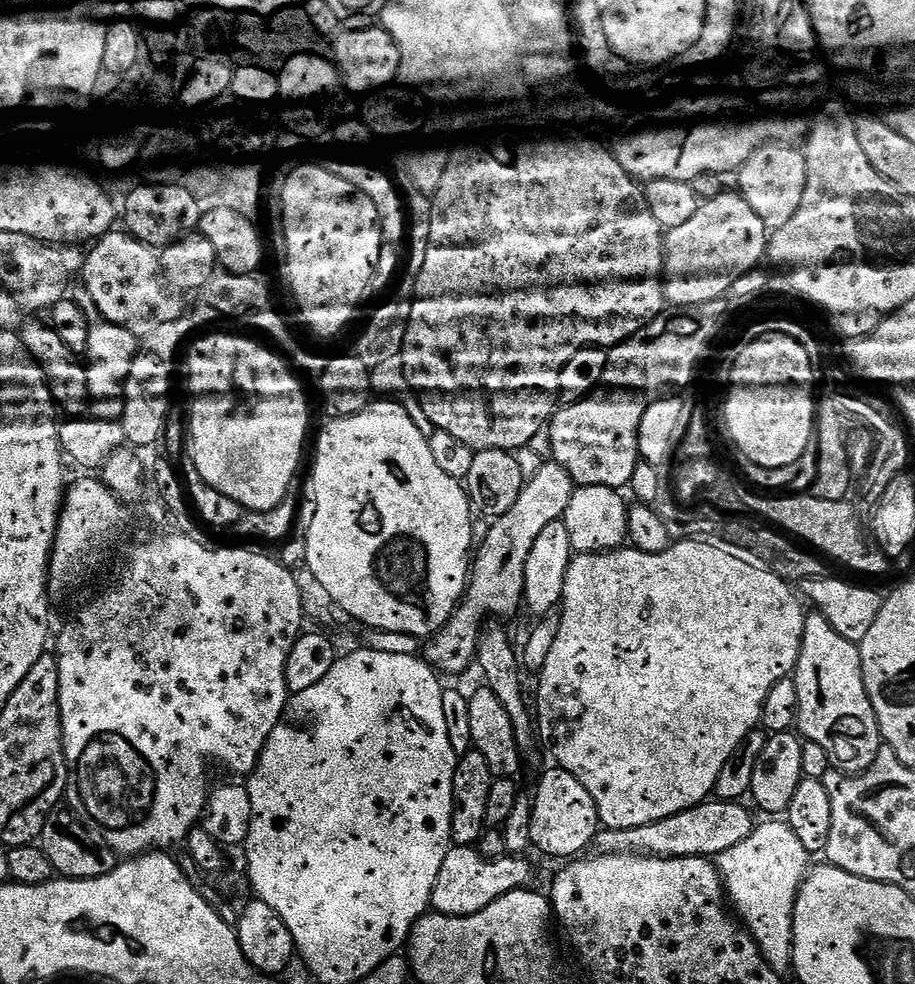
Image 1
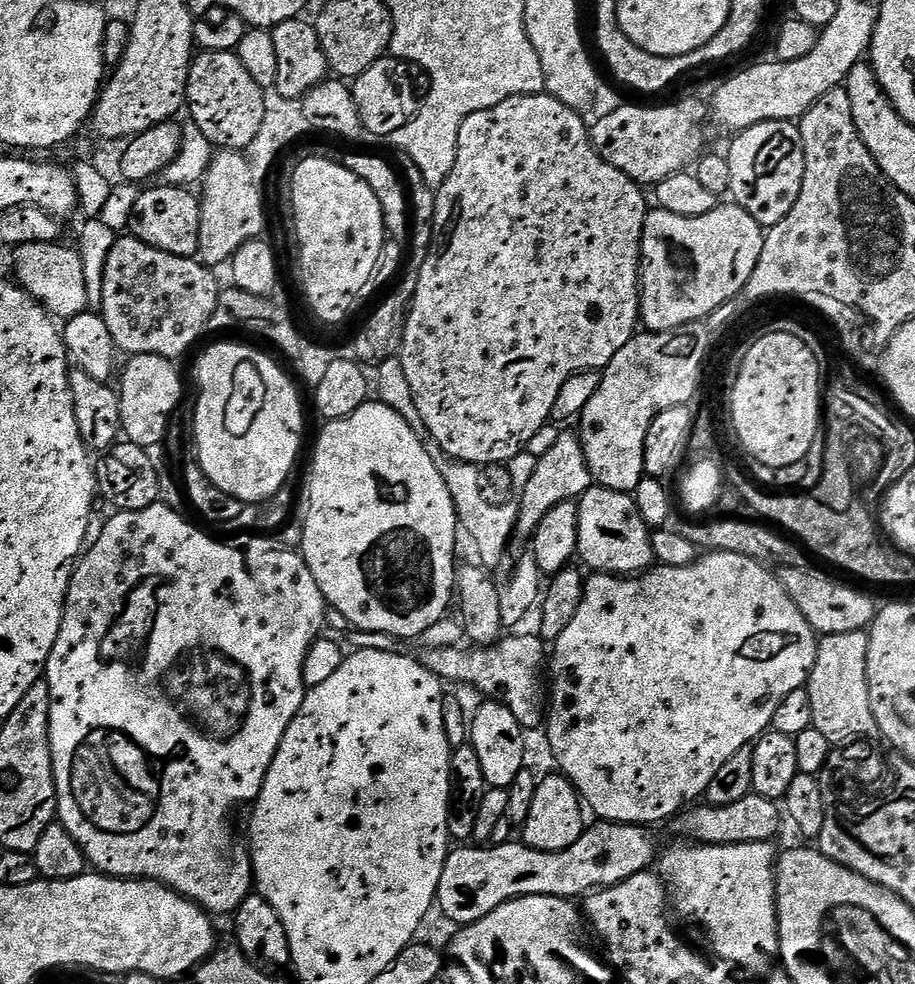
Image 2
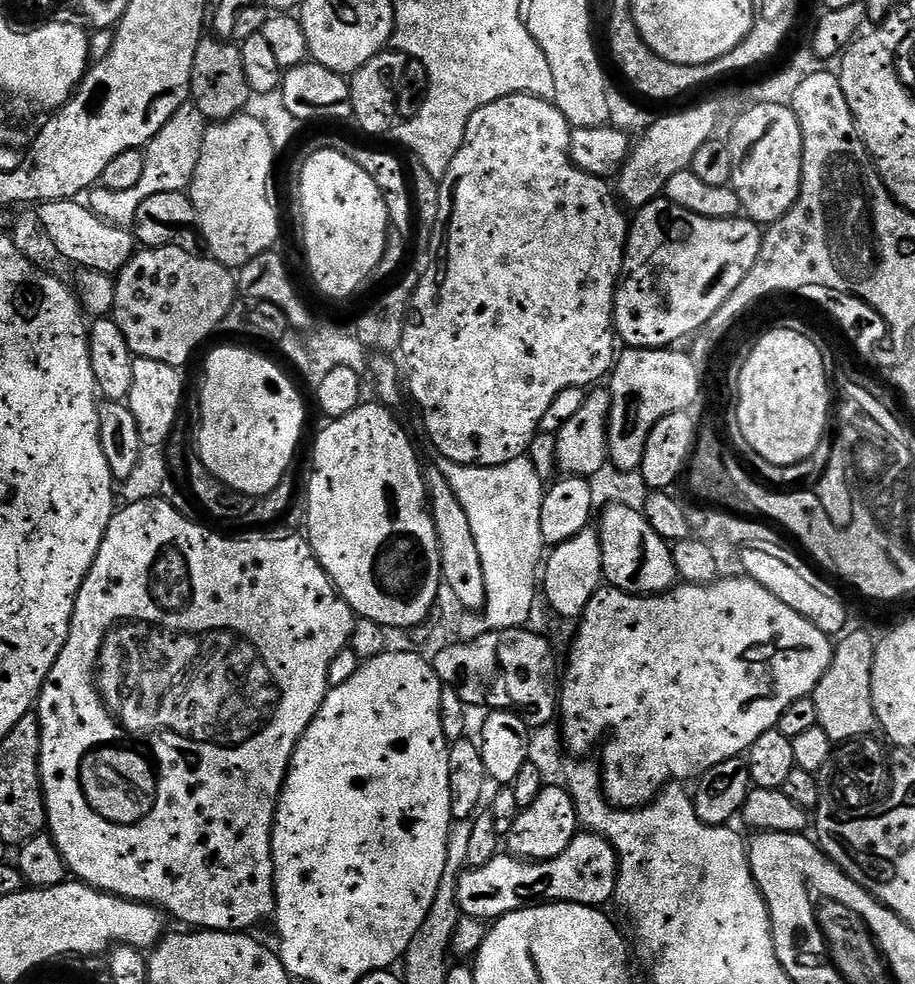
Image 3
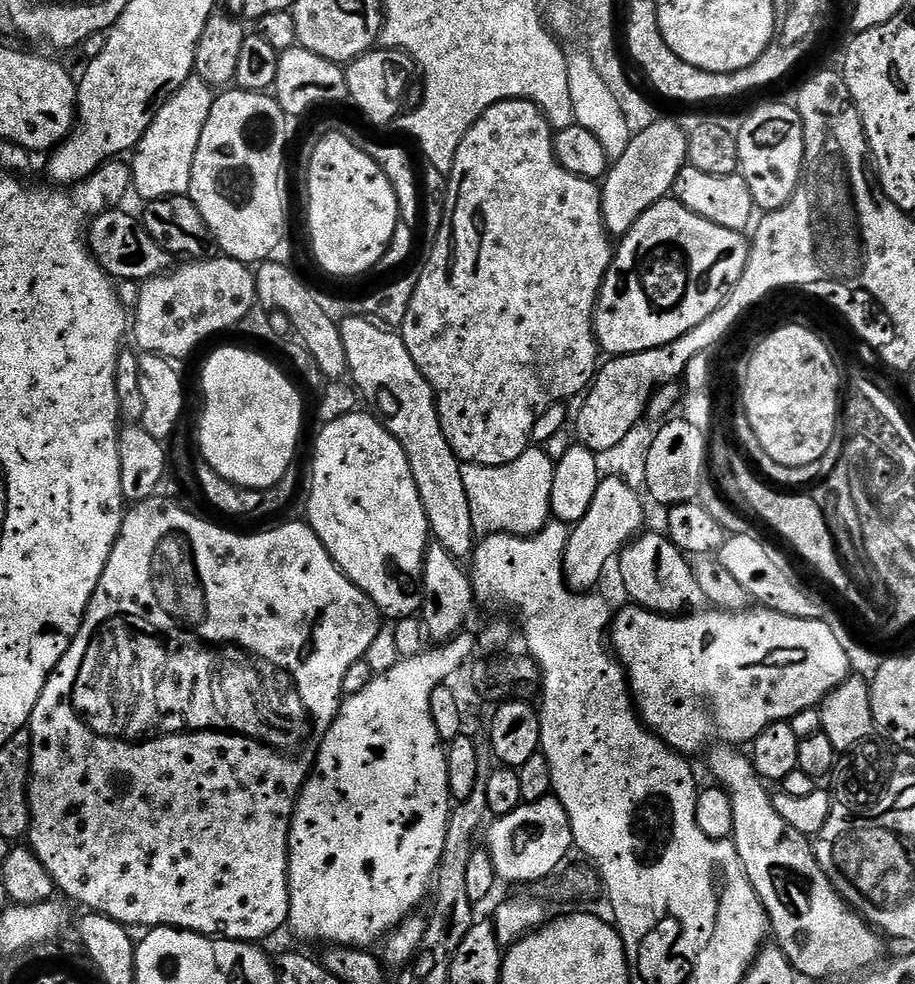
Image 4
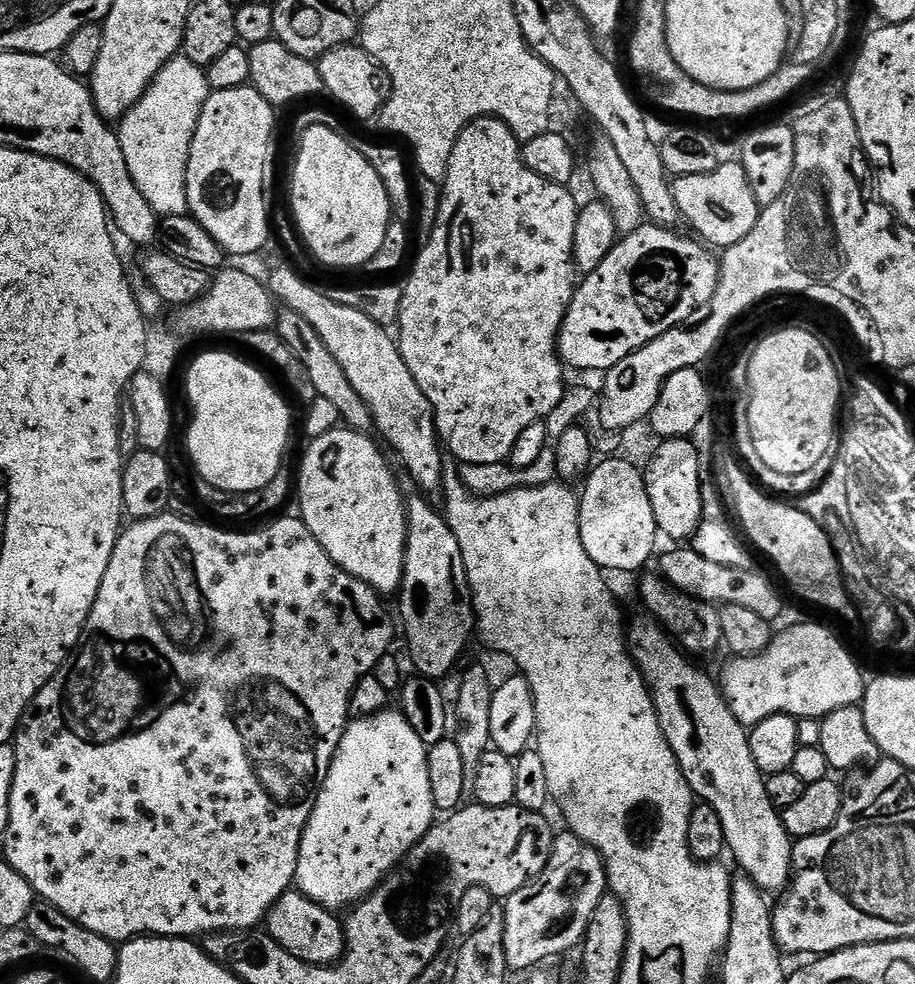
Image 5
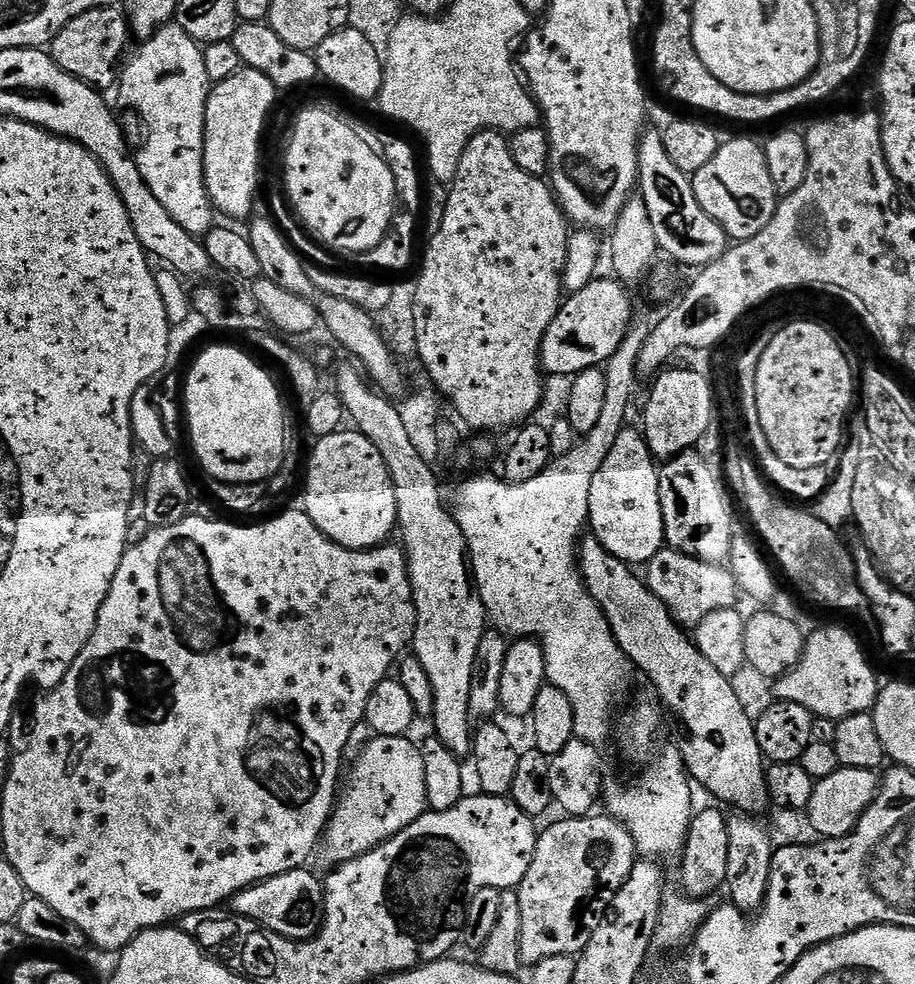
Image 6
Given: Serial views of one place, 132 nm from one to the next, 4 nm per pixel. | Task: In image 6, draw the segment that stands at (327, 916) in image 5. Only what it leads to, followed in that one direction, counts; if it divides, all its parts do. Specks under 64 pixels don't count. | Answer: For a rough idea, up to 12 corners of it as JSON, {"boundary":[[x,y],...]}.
{"boundary":[[296,868],[244,889],[237,917],[285,940],[320,933],[321,877]]}

